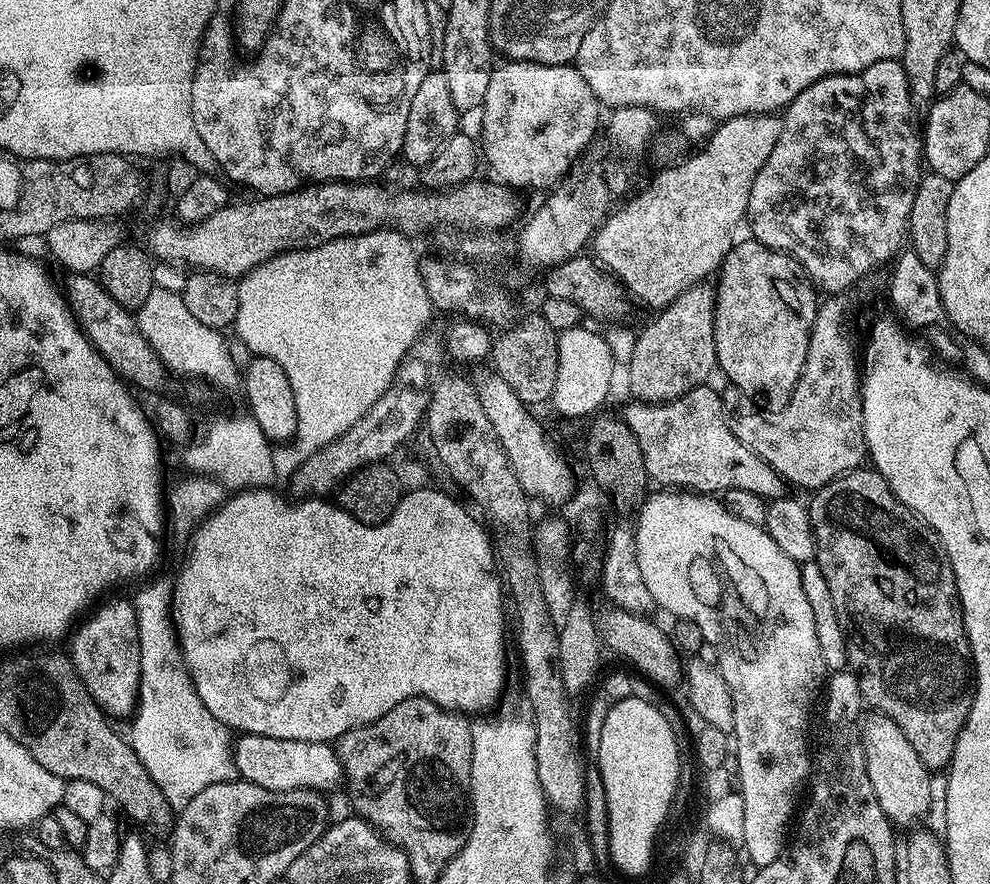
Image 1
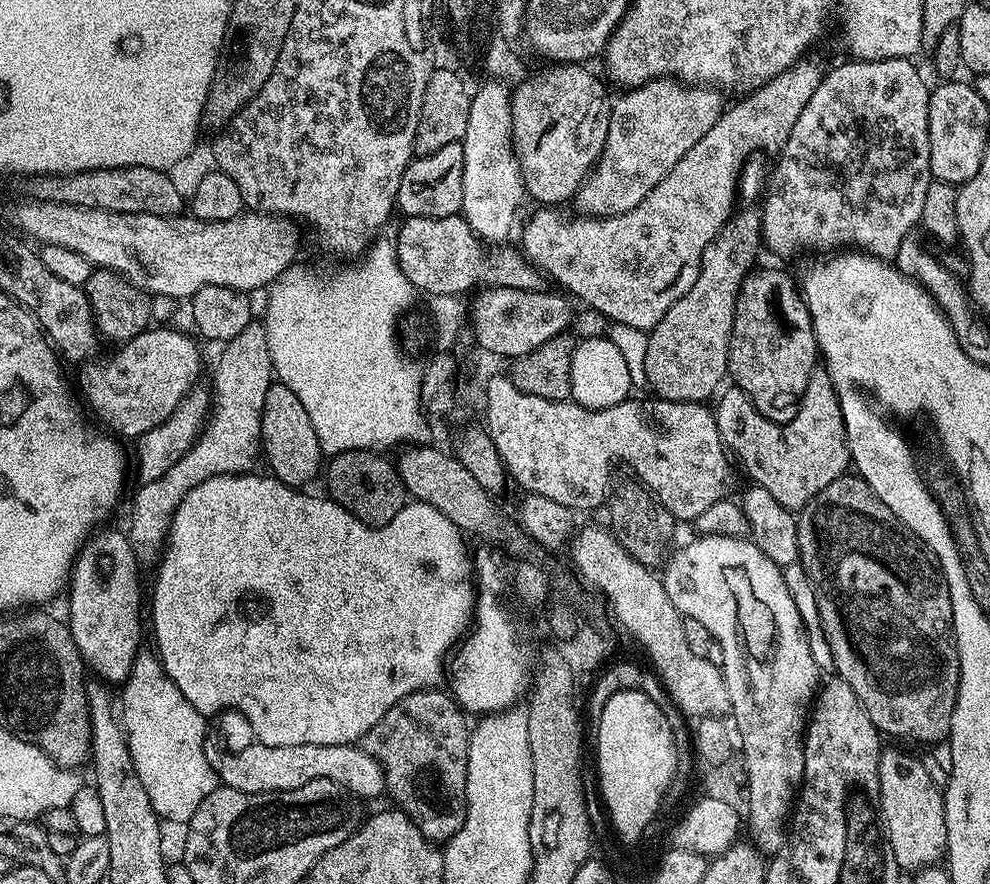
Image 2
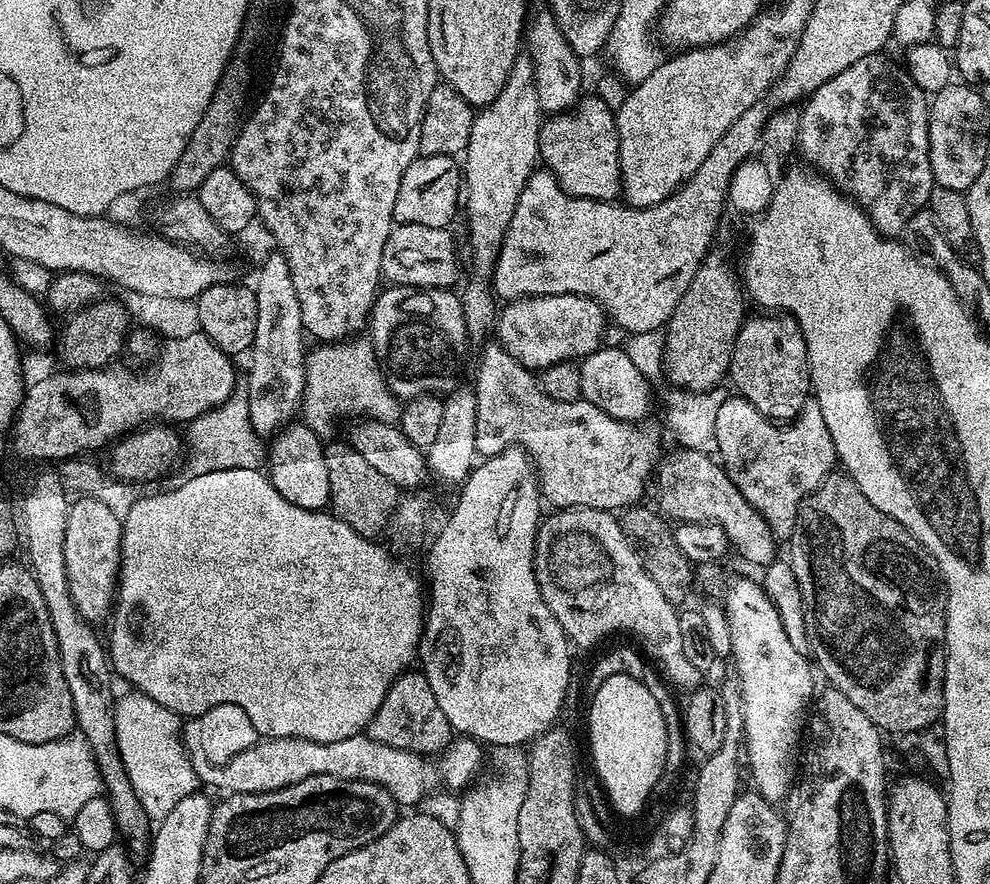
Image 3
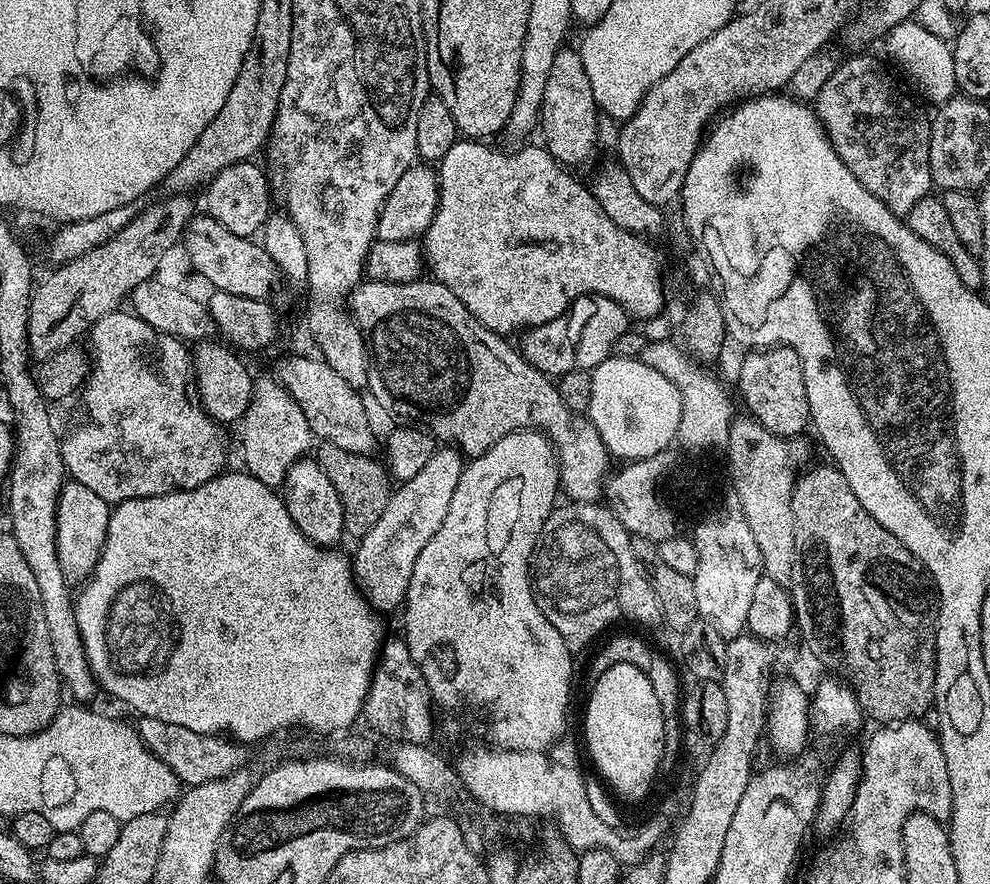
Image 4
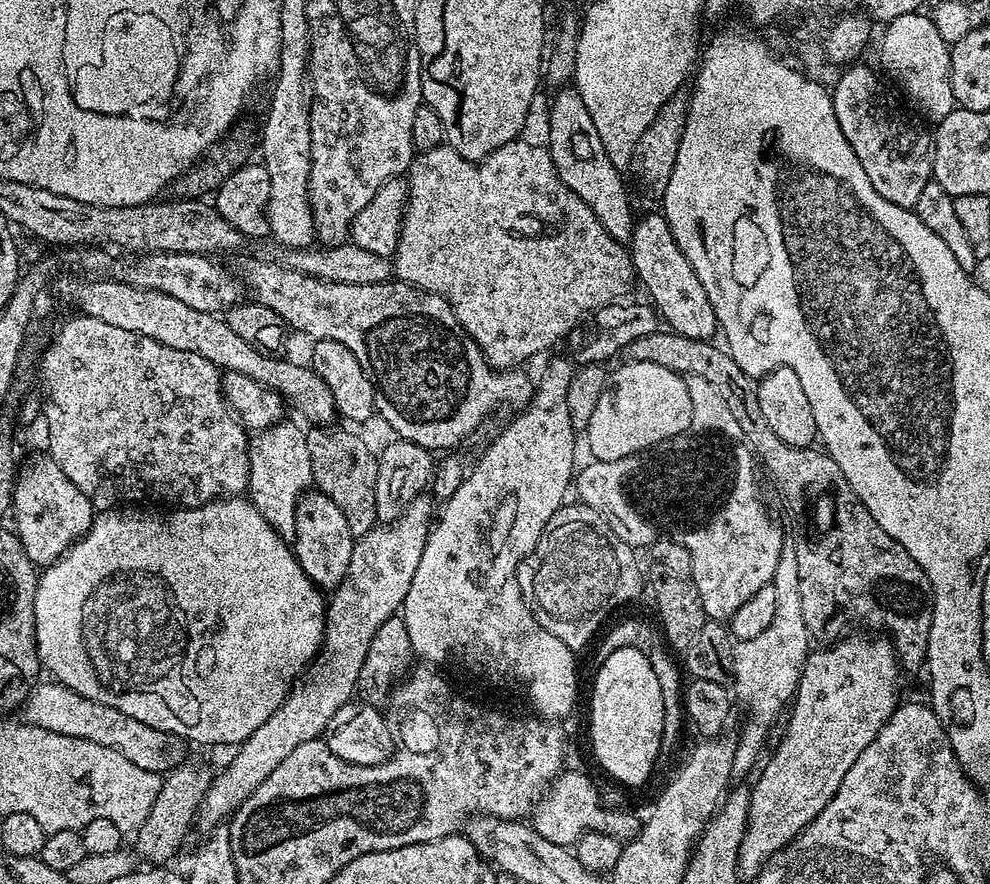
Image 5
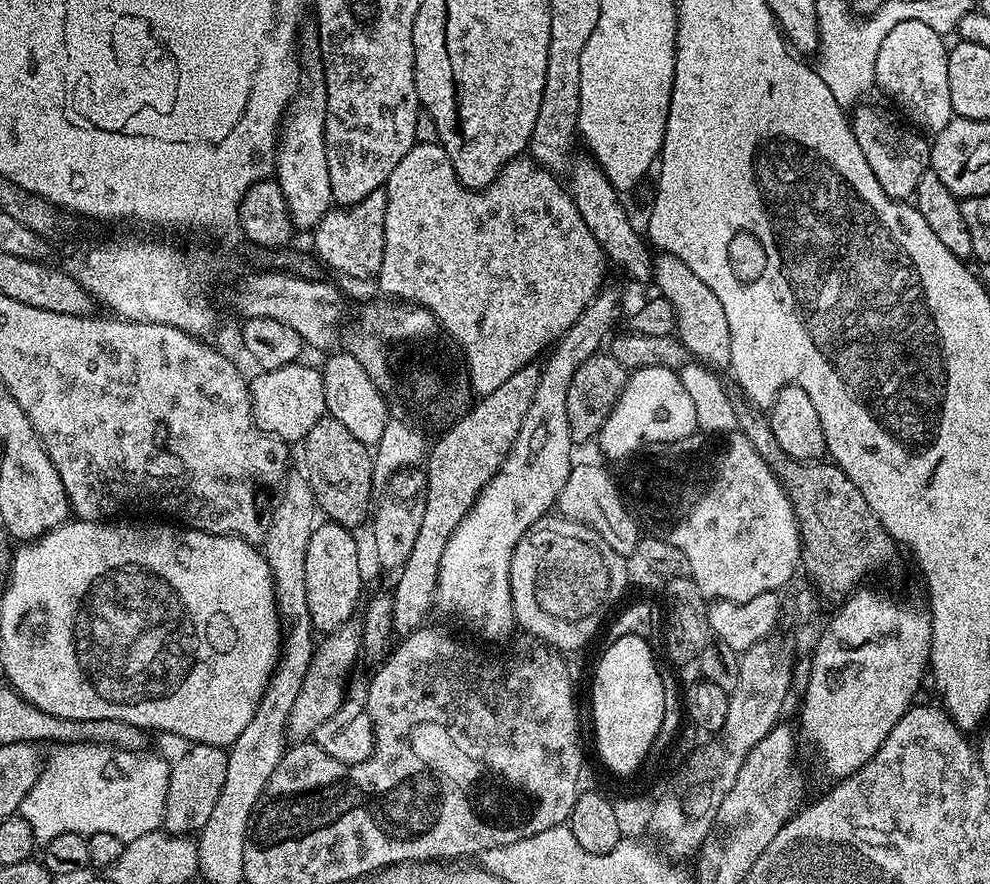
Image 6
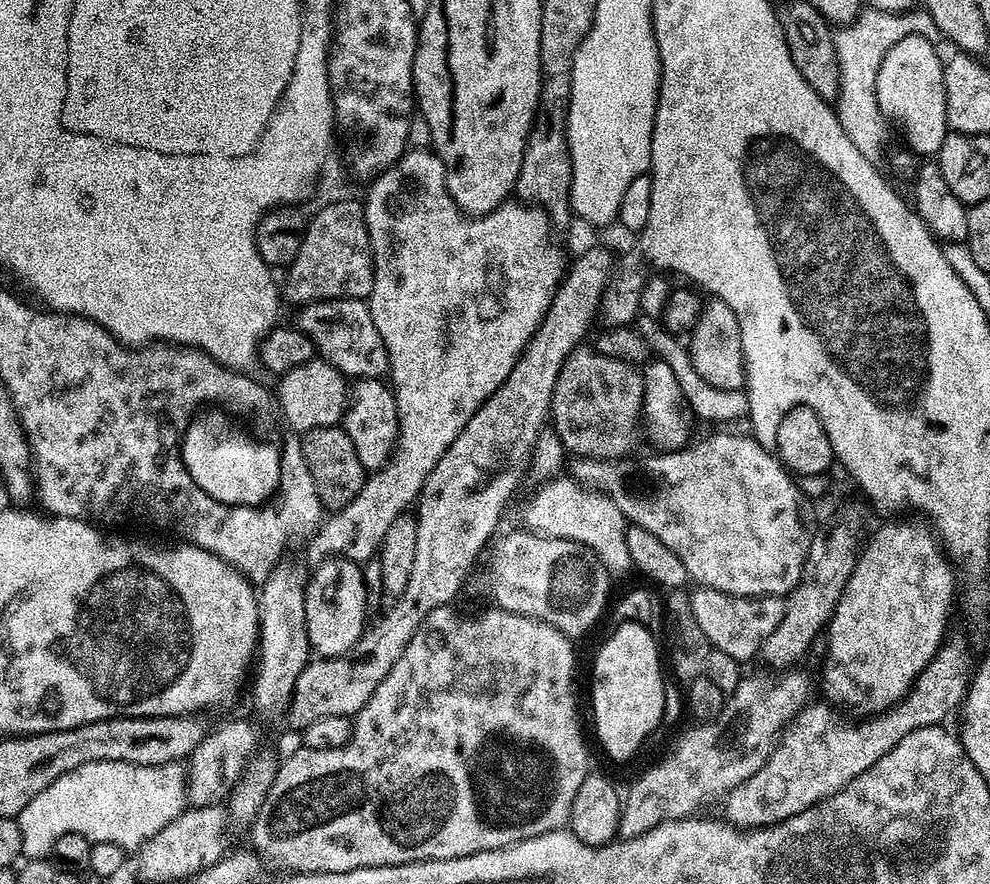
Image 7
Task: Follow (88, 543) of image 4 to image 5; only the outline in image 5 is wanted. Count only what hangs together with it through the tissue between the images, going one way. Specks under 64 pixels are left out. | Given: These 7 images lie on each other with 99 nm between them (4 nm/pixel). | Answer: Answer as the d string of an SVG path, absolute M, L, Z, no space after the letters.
M47 455L36 456L19 469L12 490L11 519L16 519L14 531L26 554L37 566L47 566L60 559L77 540L90 530L94 507L74 482Z

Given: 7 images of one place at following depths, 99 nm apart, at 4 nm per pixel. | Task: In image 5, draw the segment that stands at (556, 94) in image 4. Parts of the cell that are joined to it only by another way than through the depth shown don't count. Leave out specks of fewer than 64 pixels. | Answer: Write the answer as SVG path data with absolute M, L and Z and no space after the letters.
M564 86L552 100L552 109L548 112L548 140L546 147L554 162L554 170L558 170L558 178L594 210L594 218L602 222L602 230L610 234L610 238L621 242L632 239L634 215L632 204L628 201L628 188L624 185L621 169L610 162L610 154L602 146L602 138L598 138L598 130L594 126L594 118L590 118L590 110L586 110L586 102L576 93L575 87Z

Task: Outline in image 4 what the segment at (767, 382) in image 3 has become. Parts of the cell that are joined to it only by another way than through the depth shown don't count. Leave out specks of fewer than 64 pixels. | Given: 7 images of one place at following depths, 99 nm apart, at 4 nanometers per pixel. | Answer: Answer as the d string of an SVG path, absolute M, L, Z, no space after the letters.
M793 348L752 350L740 364L740 396L753 420L776 436L796 438L810 424L802 362Z

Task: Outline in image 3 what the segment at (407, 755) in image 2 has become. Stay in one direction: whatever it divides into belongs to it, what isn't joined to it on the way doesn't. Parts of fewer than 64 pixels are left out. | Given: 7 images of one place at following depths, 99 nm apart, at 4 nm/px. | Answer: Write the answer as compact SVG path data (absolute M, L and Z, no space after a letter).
M409 670L392 683L392 688L386 694L382 706L368 723L366 735L374 742L421 754L443 753L454 739L450 722L438 706L438 698L434 698L430 682L426 682L424 673L420 670Z

